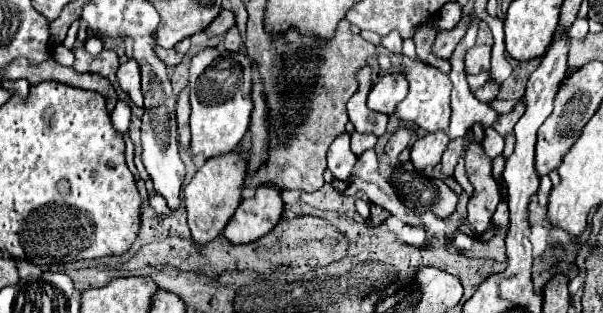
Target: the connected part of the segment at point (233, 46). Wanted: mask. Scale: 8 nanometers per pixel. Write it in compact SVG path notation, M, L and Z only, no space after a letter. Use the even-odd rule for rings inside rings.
M236 24L226 32L226 36L224 36L224 44L226 44L226 50L228 50L228 52L238 52L238 50L240 50L242 36L240 36L240 30L238 30Z

